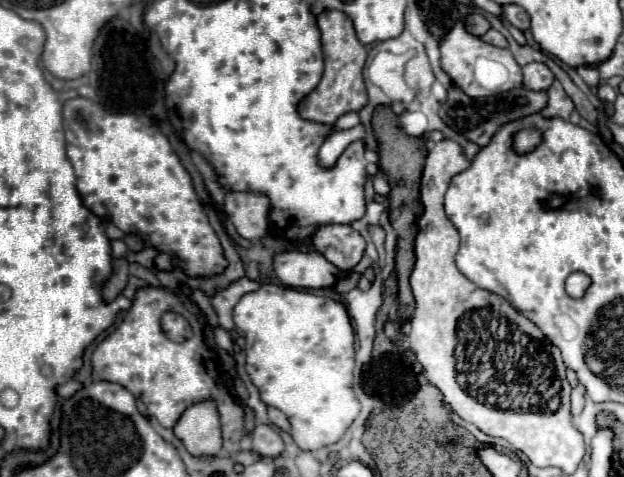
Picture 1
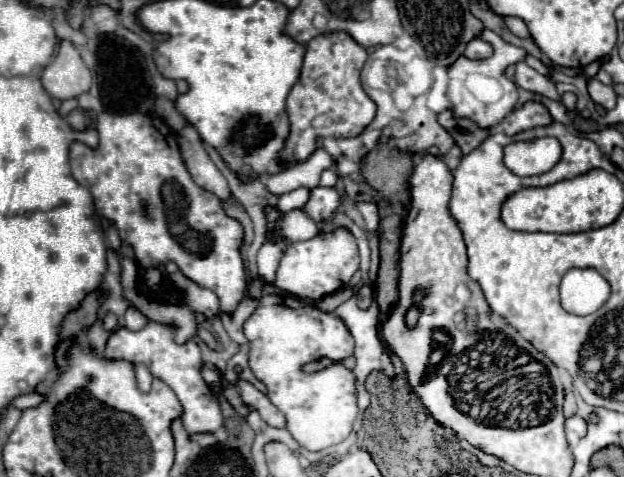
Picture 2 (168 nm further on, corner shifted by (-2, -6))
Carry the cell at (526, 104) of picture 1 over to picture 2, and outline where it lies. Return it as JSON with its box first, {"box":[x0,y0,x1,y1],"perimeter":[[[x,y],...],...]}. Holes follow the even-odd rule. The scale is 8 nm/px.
{"box":[438,110,488,154],"perimeter":[[[450,110],[438,114],[438,122],[454,138],[462,154],[470,154],[480,142],[488,138],[486,130],[478,130],[478,126],[474,126],[474,122],[470,120],[456,120]]]}

